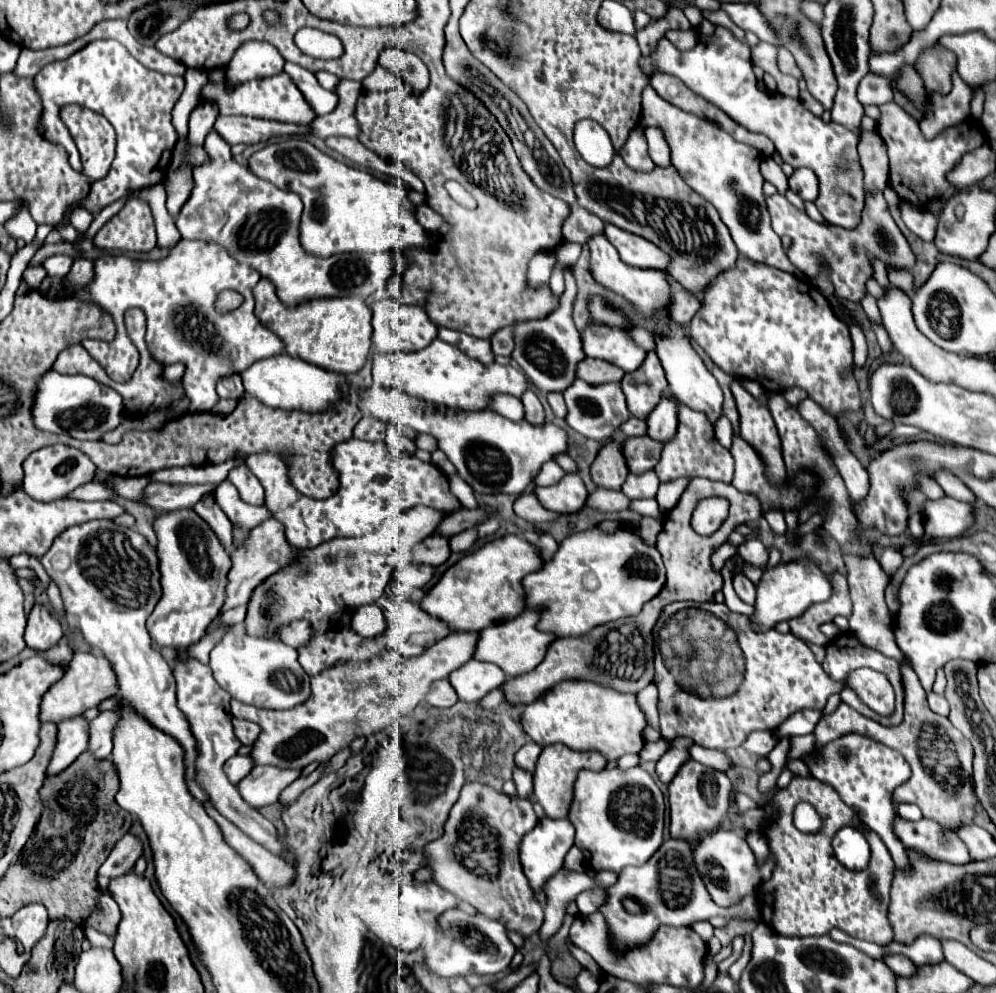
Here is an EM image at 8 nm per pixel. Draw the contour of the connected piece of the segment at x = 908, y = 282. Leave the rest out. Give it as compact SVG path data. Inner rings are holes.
M889 269L889 281L891 281L891 287L897 287L909 295L915 293L915 287L913 287L913 275L905 269Z

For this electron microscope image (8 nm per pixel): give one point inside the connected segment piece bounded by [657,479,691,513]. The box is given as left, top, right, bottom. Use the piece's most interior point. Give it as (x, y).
(669, 493)

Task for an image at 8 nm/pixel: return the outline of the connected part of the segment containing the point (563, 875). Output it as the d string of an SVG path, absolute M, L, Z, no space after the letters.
M567 869L557 871L557 875L553 875L553 877L543 885L543 893L545 893L547 901L545 901L545 905L543 905L545 921L543 921L541 929L537 931L541 943L547 943L547 941L557 933L557 929L559 929L561 923L563 923L567 905L569 905L571 901L575 901L575 897L577 897L581 891L587 891L587 889L591 889L591 887L593 887L593 881L591 881L587 875L575 873L575 871L567 871Z

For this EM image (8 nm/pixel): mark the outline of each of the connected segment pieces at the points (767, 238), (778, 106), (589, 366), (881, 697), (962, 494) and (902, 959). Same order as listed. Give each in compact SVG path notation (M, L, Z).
M649 85L645 87L645 93L641 97L643 97L641 123L649 127L645 123L645 117L663 117L661 129L671 147L671 165L677 169L677 173L691 189L695 189L701 197L705 197L711 205L715 205L715 209L721 215L721 221L729 227L739 253L753 263L763 263L803 279L801 271L797 271L795 265L791 265L791 261L787 259L779 235L771 229L765 195L761 189L763 177L759 173L759 159L761 159L759 151L745 143L735 141L715 123L701 121L691 113L683 113L675 105L661 99Z
M717 26L710 37L699 39L691 51L679 51L671 45L671 41L661 39L650 56L641 57L639 66L649 78L655 71L681 77L693 93L717 105L735 123L753 133L767 135L775 143L775 149L785 163L789 163L793 169L809 167L815 171L819 177L819 197L815 205L827 223L845 229L859 225L865 189L857 153L857 135L833 121L823 123L819 117L809 113L799 99L771 95L765 89L759 89L751 65L751 47L745 41L735 39L731 31L721 26Z
M585 357L581 363L579 363L579 369L577 369L577 377L591 383L591 385L599 385L599 383L609 383L609 381L615 381L619 383L623 379L623 371L617 369L617 365L609 365L607 361L601 361L601 359L589 359Z
M857 669L851 673L851 689L855 689L859 699L879 715L893 713L895 695L885 675L873 673L873 669Z
M933 473L933 479L939 483L939 487L953 499L957 501L965 501L965 503L975 503L975 497L973 493L969 491L969 487L963 485L963 481L959 481L957 477L953 477L951 473Z
M889 953L889 955L885 955L883 957L883 963L893 971L893 973L897 973L897 975L903 975L903 977L907 977L907 975L913 975L913 971L915 971L915 965L905 957L905 955L895 955L895 953Z

